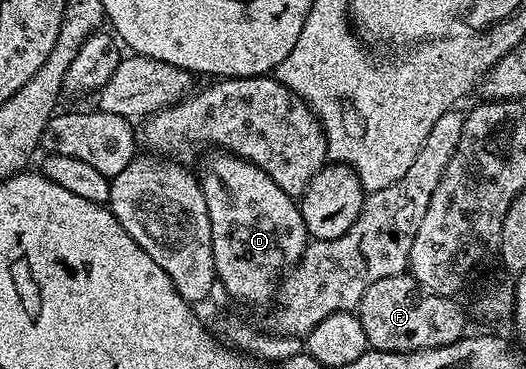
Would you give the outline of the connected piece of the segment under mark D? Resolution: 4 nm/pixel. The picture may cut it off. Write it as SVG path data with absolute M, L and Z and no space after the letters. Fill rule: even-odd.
M215 149L202 162L200 181L212 224L214 273L238 302L266 306L275 301L287 270L298 265L308 245L302 207L256 164Z

